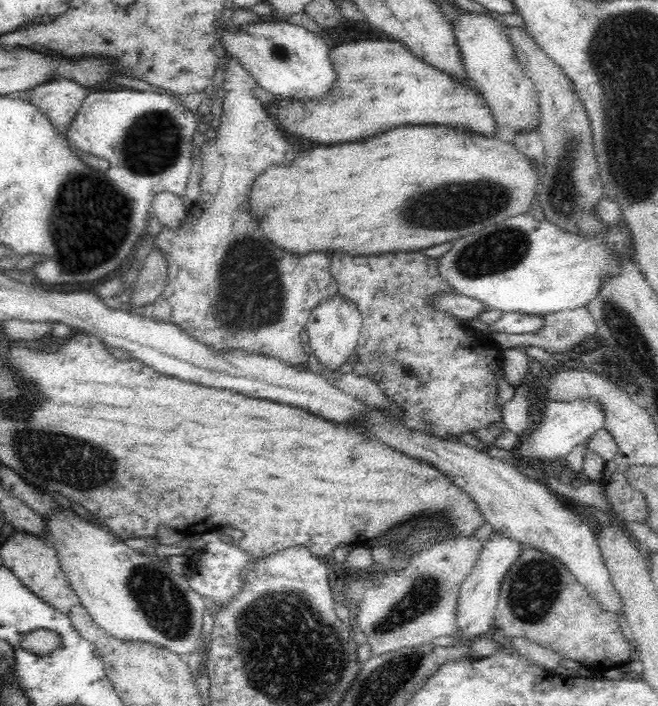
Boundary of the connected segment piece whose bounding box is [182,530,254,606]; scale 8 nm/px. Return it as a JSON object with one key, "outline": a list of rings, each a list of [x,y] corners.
{"outline":[[[219,530],[207,532],[201,536],[201,539],[206,542],[206,546],[199,550],[197,555],[194,553],[191,558],[182,559],[184,562],[188,561],[190,565],[186,580],[190,588],[204,596],[206,601],[212,600],[216,606],[222,606],[224,602],[232,600],[232,596],[236,596],[238,590],[242,590],[240,574],[248,568],[248,564],[254,558],[250,553],[222,536]]]}

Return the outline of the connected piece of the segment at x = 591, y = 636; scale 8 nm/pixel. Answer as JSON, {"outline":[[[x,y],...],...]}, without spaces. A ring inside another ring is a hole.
{"outline":[[[523,546],[498,589],[493,630],[502,631],[506,636],[528,638],[554,650],[560,658],[575,660],[588,669],[615,668],[630,660],[634,646],[624,639],[617,616],[602,608],[560,559]]]}

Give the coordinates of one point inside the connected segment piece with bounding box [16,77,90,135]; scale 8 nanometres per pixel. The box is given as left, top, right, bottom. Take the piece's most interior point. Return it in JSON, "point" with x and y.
{"point":[59,99]}

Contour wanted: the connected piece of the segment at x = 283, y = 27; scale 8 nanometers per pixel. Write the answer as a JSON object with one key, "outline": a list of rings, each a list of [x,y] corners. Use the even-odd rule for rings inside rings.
{"outline":[[[220,19],[214,26],[216,40],[223,42],[224,50],[229,58],[236,58],[242,67],[248,71],[248,75],[254,76],[256,84],[268,92],[272,92],[275,98],[281,100],[306,100],[306,98],[322,98],[334,84],[336,72],[329,58],[331,48],[318,34],[299,25],[285,21],[282,22],[252,22],[238,27],[229,22],[230,26],[223,31],[219,27]]]}

